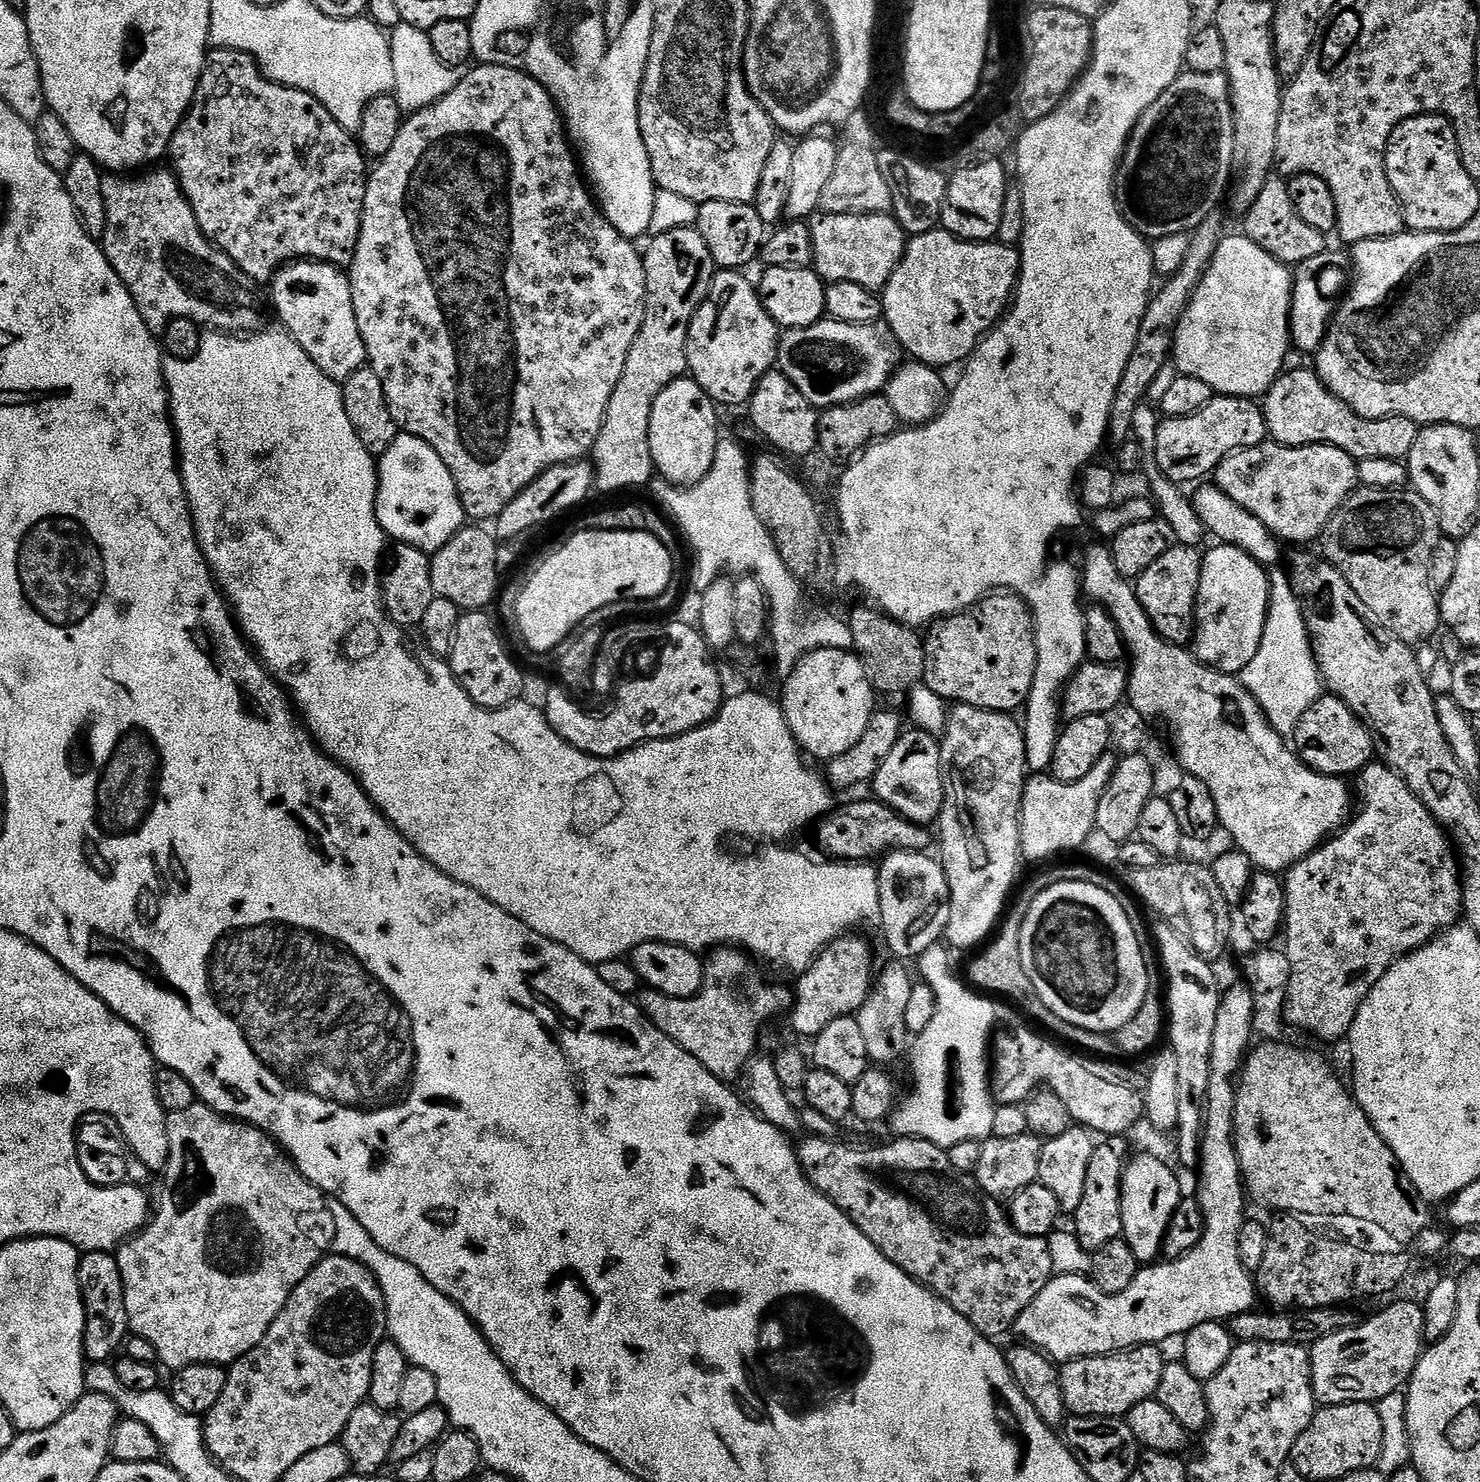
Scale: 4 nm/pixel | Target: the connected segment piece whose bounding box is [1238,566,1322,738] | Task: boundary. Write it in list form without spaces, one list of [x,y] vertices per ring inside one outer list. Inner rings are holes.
[[[1276,566],[1269,571],[1268,617],[1262,642],[1258,646],[1258,654],[1250,658],[1250,666],[1238,673],[1238,679],[1256,699],[1258,706],[1262,706],[1264,717],[1272,723],[1274,731],[1285,738],[1295,733],[1302,714],[1306,714],[1306,710],[1310,710],[1310,706],[1322,694],[1320,671],[1312,653],[1302,606],[1283,567]]]

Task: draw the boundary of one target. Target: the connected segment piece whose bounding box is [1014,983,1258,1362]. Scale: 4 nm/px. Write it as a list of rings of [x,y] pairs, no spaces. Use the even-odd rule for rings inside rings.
[[[1240,984],[1223,993],[1218,1022],[1214,1022],[1214,1042],[1210,1054],[1212,1073],[1208,1083],[1208,1101],[1204,1104],[1204,1134],[1200,1138],[1198,1161],[1198,1199],[1204,1215],[1202,1242],[1176,1260],[1141,1267],[1134,1282],[1130,1282],[1122,1294],[1113,1296],[1098,1291],[1087,1275],[1053,1275],[1042,1294],[1038,1294],[1038,1298],[1022,1310],[1014,1329],[1015,1335],[1020,1335],[1025,1345],[1047,1352],[1053,1361],[1106,1356],[1110,1352],[1138,1348],[1141,1344],[1160,1346],[1163,1340],[1187,1336],[1194,1326],[1228,1322],[1232,1317],[1257,1307],[1258,1289],[1253,1277],[1242,1266],[1238,1254],[1240,1227],[1246,1219],[1246,1189],[1234,1135],[1237,1089],[1234,1077],[1241,1071],[1254,1040],[1252,1019],[1256,1000],[1252,989]]]

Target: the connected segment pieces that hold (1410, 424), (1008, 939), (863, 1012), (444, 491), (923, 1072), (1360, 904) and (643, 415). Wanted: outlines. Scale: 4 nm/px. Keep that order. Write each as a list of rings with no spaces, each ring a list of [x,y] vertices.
[[[1302,367],[1293,372],[1283,373],[1264,393],[1262,407],[1268,435],[1277,444],[1283,444],[1285,448],[1294,450],[1298,446],[1307,444],[1333,444],[1350,455],[1357,461],[1366,458],[1390,458],[1391,460],[1403,461],[1414,446],[1414,438],[1418,431],[1418,425],[1405,416],[1388,416],[1384,420],[1367,420],[1358,415],[1350,406],[1346,406],[1323,382],[1315,371]]]
[[[1023,903],[1021,905],[1014,904],[1007,909],[998,931],[991,937],[987,947],[977,951],[973,955],[977,956],[973,958],[972,965],[968,968],[969,977],[967,976],[973,989],[979,990],[984,994],[991,994],[993,997],[1005,996],[1006,999],[1013,1000],[1016,1004],[1021,1004],[1034,1019],[1044,1019],[1045,1026],[1053,1028],[1061,1036],[1061,1038],[1059,1037],[1061,1041],[1069,1040],[1070,1043],[1077,1044],[1078,1047],[1085,1048],[1088,1052],[1101,1052],[1104,1055],[1101,1057],[1104,1058],[1132,1058],[1128,1056],[1140,1056],[1159,1036],[1161,1039],[1162,1029],[1166,1024],[1166,1008],[1162,1003],[1162,976],[1159,971],[1156,971],[1156,969],[1161,967],[1160,954],[1158,945],[1154,939],[1153,929],[1151,927],[1148,929],[1148,924],[1144,921],[1143,916],[1145,913],[1142,911],[1139,903],[1129,903],[1127,909],[1130,926],[1134,926],[1134,938],[1138,938],[1138,946],[1142,950],[1142,958],[1146,962],[1148,969],[1152,970],[1148,974],[1146,1002],[1142,1006],[1142,1010],[1138,1010],[1138,1014],[1134,1014],[1134,1018],[1130,1018],[1130,1022],[1126,1022],[1126,1026],[1122,1026],[1119,1030],[1111,1034],[1082,1030],[1078,1026],[1074,1026],[1070,1022],[1058,1018],[1049,1008],[1044,1007],[1042,998],[1038,998],[1038,994],[1034,990],[1034,982],[1030,982],[1030,974],[1026,974],[1026,970],[1022,966],[1020,935],[1022,934],[1022,922],[1024,921],[1026,908]]]
[[[891,963],[881,972],[879,969],[866,1002],[855,1015],[858,1026],[862,1026],[868,1059],[876,1066],[892,1066],[888,1064],[902,1059],[903,1056],[905,1059],[910,1048],[910,1033],[906,1026],[906,1006],[910,1002],[910,990],[914,977],[904,969],[907,967],[903,963]]]
[[[397,434],[390,450],[379,457],[376,513],[385,537],[418,546],[429,554],[446,546],[466,524],[464,507],[446,462],[425,440],[407,434]]]
[[[937,946],[918,957],[920,972],[924,975],[921,976],[923,983],[931,986],[936,995],[936,1013],[930,1026],[915,1037],[914,1047],[910,1052],[912,1080],[916,1083],[916,1089],[909,1094],[905,1104],[903,1101],[893,1111],[890,1125],[897,1132],[897,1137],[929,1140],[940,1148],[952,1150],[955,1144],[968,1144],[971,1140],[983,1142],[992,1135],[997,1105],[993,1101],[990,1087],[990,1041],[997,1025],[995,1026],[996,1008],[991,1004],[993,1001],[987,995],[973,990],[963,979],[960,981],[952,973],[948,955],[950,952],[947,947]]]
[[[1373,762],[1359,772],[1360,792],[1358,788],[1358,800],[1364,805],[1345,823],[1339,832],[1324,841],[1320,847],[1315,848],[1308,856],[1293,864],[1287,872],[1283,873],[1282,883],[1284,886],[1284,923],[1282,925],[1282,948],[1288,953],[1290,960],[1290,976],[1286,987],[1284,1018],[1294,1029],[1301,1028],[1304,1032],[1313,1032],[1320,1040],[1343,1041],[1348,1035],[1350,1026],[1356,1023],[1356,1015],[1364,1006],[1364,999],[1370,994],[1370,990],[1382,978],[1382,974],[1396,960],[1409,955],[1416,948],[1427,944],[1441,932],[1453,927],[1461,919],[1464,911],[1464,886],[1462,873],[1458,863],[1455,847],[1448,838],[1441,824],[1433,818],[1430,810],[1410,790],[1404,777],[1383,762]]]
[[[695,226],[658,233],[650,240],[652,241],[649,242],[648,249],[645,247],[642,252],[646,274],[642,326],[638,330],[638,338],[634,338],[634,346],[630,346],[630,354],[626,354],[626,366],[622,366],[622,378],[618,378],[618,386],[614,386],[614,394],[610,394],[602,430],[590,453],[595,487],[599,491],[601,488],[604,492],[620,492],[623,488],[640,488],[651,476],[654,476],[650,454],[652,407],[658,394],[662,394],[662,390],[670,386],[670,382],[681,379],[688,372],[688,331],[692,325],[692,317],[702,306],[712,285],[712,277],[718,271],[714,258],[710,258],[710,250],[706,250],[706,241]]]

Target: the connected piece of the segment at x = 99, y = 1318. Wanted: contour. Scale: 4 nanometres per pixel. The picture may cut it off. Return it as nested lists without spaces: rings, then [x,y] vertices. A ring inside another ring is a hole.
[[[88,1250],[81,1255],[80,1293],[84,1299],[84,1359],[93,1364],[111,1361],[130,1335],[122,1270],[118,1270],[118,1262],[111,1251]]]

